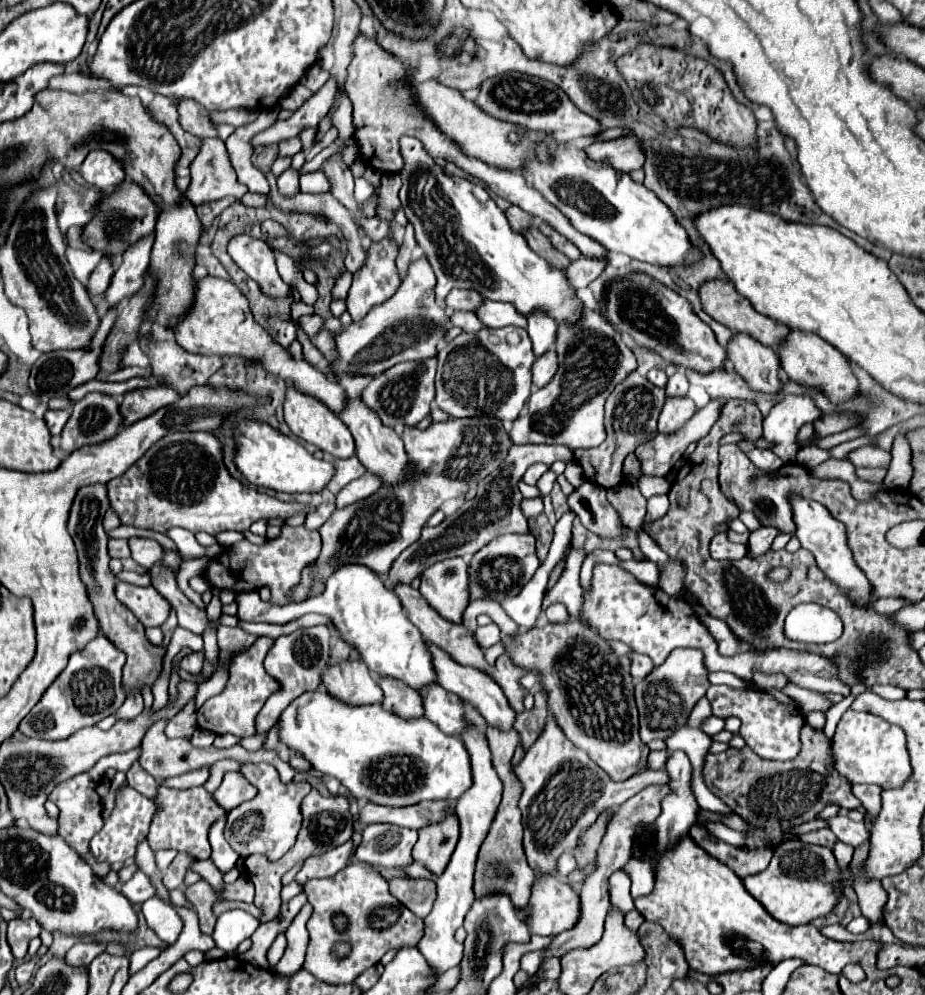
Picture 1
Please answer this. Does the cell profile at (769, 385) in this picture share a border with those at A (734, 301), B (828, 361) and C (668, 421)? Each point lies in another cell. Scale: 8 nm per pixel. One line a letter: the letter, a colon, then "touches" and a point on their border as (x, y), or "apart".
A: touches (755, 339)
B: touches (777, 357)
C: apart

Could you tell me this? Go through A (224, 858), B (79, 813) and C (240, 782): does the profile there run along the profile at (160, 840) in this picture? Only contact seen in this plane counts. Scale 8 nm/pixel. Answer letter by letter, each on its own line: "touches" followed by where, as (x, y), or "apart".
A: touches (208, 835)
B: apart
C: touches (218, 803)

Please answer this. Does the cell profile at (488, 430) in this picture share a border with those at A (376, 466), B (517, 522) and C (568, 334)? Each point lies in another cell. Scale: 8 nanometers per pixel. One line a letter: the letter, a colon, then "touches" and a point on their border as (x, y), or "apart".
A: touches (404, 448)
B: touches (407, 547)
C: touches (509, 438)

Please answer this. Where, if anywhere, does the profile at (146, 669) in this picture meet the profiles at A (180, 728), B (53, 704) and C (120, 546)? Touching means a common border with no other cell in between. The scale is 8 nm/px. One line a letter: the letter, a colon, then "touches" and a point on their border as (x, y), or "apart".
A: apart
B: touches (124, 661)
C: touches (107, 549)

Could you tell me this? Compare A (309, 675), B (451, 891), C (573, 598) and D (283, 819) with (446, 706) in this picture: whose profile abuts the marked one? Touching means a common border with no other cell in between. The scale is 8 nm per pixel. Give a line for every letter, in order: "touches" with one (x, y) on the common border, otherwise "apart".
A: apart
B: touches (464, 720)
C: apart
D: apart

